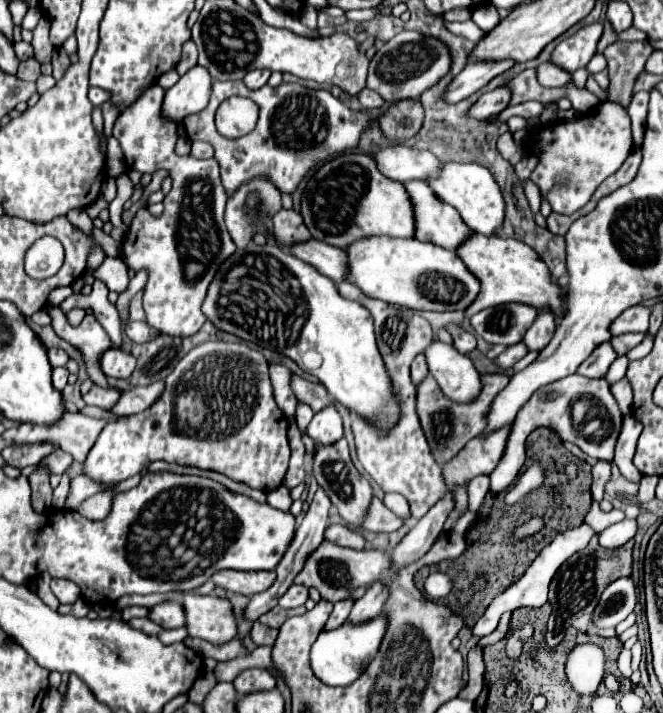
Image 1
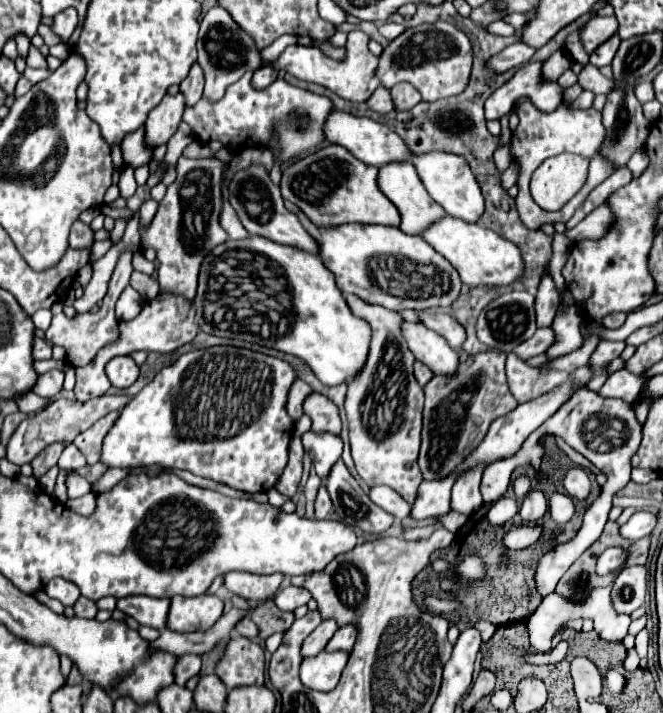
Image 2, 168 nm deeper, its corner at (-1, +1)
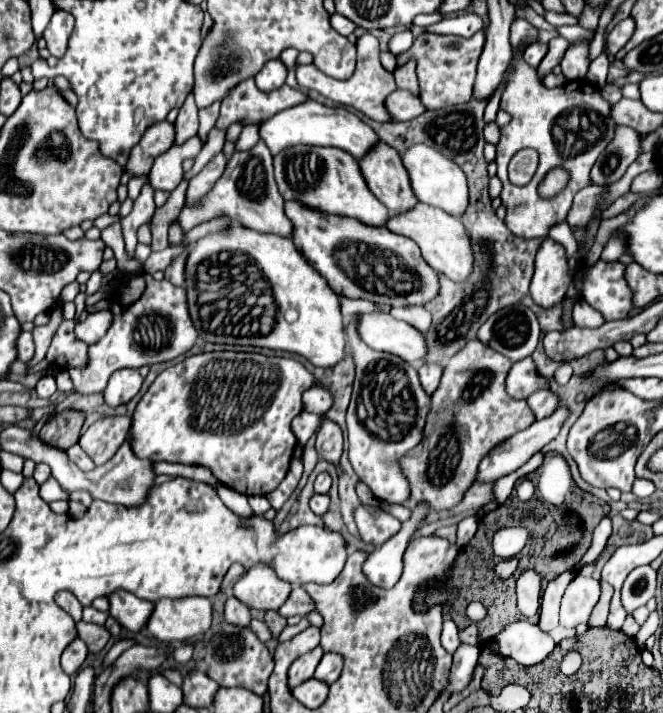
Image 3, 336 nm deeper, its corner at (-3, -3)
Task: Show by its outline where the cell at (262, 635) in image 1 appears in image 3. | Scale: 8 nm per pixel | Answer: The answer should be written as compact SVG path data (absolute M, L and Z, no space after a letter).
M231 596L225 604L225 620L233 626L241 626L241 628L247 628L249 622L251 622L251 614L249 614L249 608L239 602L235 596Z

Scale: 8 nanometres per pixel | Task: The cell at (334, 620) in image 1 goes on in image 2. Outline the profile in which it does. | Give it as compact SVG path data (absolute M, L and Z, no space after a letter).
M323 620L303 642L301 646L301 656L303 658L311 658L311 656L317 656L319 652L325 650L327 642L331 640L331 636L335 634L337 630L337 624L335 622L329 622L329 620Z

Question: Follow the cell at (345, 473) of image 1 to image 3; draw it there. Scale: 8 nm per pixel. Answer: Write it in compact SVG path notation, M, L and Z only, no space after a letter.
M357 506L353 516L361 538L373 546L381 546L383 542L387 542L387 538L391 538L391 534L395 534L395 530L399 530L401 526L397 518L387 516L385 510L375 506Z

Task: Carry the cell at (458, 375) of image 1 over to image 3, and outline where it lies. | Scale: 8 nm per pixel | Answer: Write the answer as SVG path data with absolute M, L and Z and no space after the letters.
M389 312L363 314L359 334L373 350L395 354L409 364L423 362L423 358L427 358L425 334L407 322L395 320Z

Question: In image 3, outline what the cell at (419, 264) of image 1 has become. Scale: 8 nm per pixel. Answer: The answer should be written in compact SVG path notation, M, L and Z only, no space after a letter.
M285 202L285 214L295 226L293 242L297 250L341 298L363 298L393 308L425 306L439 294L439 274L425 262L411 238L383 226L367 226L359 220L319 214L319 210L307 210L299 202Z

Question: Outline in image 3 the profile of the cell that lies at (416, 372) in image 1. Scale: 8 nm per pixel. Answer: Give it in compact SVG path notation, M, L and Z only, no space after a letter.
M421 364L419 366L419 380L427 394L435 392L435 388L439 386L441 374L443 374L443 366L439 366L439 364Z

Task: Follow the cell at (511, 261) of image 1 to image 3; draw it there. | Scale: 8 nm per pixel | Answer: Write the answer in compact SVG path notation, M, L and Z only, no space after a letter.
M417 204L413 210L409 210L407 214L399 214L399 216L391 216L387 222L387 228L403 234L407 238L411 238L419 248L423 258L443 276L455 280L455 282L465 282L475 266L475 254L473 254L473 242L469 232L465 230L463 222L439 208L427 206L427 204Z

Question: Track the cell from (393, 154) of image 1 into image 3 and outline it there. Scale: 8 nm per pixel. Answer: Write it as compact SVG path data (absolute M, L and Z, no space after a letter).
M307 100L305 104L299 104L299 106L293 106L275 114L271 120L263 122L263 126L259 128L259 136L267 144L273 156L277 156L285 148L307 144L307 146L341 148L341 150L347 150L353 158L361 160L379 142L377 132L369 124L361 122L355 114L347 112L345 108L329 108L315 100Z

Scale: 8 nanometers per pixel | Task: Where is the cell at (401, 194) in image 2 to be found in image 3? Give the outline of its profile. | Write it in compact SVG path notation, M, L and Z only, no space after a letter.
M379 142L379 150L375 150L375 154L367 154L359 166L369 190L393 214L405 214L407 210L415 208L417 196L411 188L409 172L395 148Z

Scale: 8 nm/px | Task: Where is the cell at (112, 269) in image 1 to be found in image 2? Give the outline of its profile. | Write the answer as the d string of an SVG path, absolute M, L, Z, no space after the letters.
M127 286L127 290L117 300L117 308L115 308L117 320L131 320L131 318L135 318L141 312L141 304L143 304L143 298L139 296L139 292L133 290L131 286Z

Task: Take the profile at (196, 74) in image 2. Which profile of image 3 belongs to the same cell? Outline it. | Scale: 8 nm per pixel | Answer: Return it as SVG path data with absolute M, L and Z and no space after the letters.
M193 92L185 98L183 106L179 108L179 116L175 120L175 144L183 144L187 138L195 136L199 128L199 120L197 120L197 104L193 100Z

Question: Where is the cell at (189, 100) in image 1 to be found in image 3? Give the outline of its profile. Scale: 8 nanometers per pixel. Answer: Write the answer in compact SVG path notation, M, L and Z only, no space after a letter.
M163 120L149 126L141 138L141 142L131 150L131 158L127 162L127 172L131 174L149 174L153 160L167 152L175 144L175 124Z

